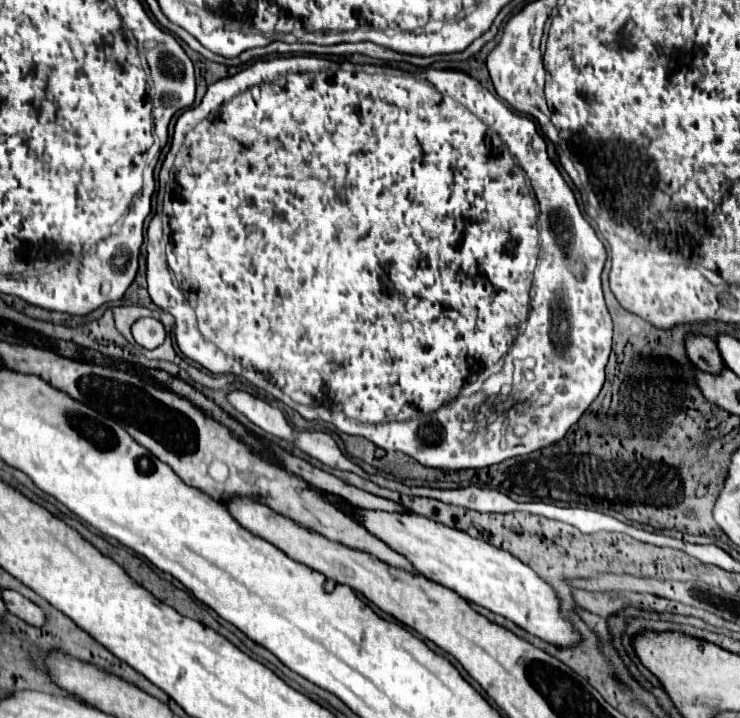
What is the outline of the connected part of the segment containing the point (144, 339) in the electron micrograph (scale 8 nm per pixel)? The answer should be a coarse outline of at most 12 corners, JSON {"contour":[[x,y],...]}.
{"contour":[[143,317],[131,327],[137,345],[155,349],[165,341],[163,325]]}

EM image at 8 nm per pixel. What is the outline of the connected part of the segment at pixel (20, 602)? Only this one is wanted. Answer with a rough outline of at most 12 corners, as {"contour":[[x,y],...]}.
{"contour":[[3,591],[9,613],[43,627],[45,611],[13,591]]}

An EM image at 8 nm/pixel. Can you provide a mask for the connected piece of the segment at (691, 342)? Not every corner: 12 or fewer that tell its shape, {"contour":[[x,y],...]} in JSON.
{"contour":[[695,333],[685,337],[691,363],[709,373],[723,369],[711,337]]}

